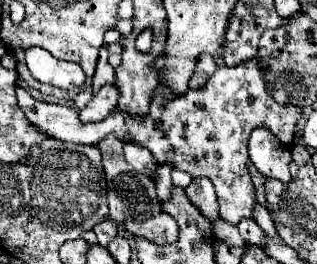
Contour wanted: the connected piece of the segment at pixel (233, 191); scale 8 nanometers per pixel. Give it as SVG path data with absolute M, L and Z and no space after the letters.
M249 60L235 68L219 66L219 74L213 74L205 88L189 90L181 100L165 100L165 96L157 96L155 92L151 112L145 120L133 120L133 116L125 116L117 110L97 124L81 124L75 108L39 102L21 86L17 88L17 98L25 118L49 138L75 144L97 144L97 140L103 140L111 132L123 142L131 136L135 142L151 150L159 164L173 164L177 170L183 170L193 178L209 178L217 190L219 216L233 226L237 226L243 218L253 218L253 210L257 206L255 188L247 172L247 142L251 130L265 126L287 146L295 136L295 122L301 118L299 108L281 106L271 100L269 86L265 84L257 60Z

